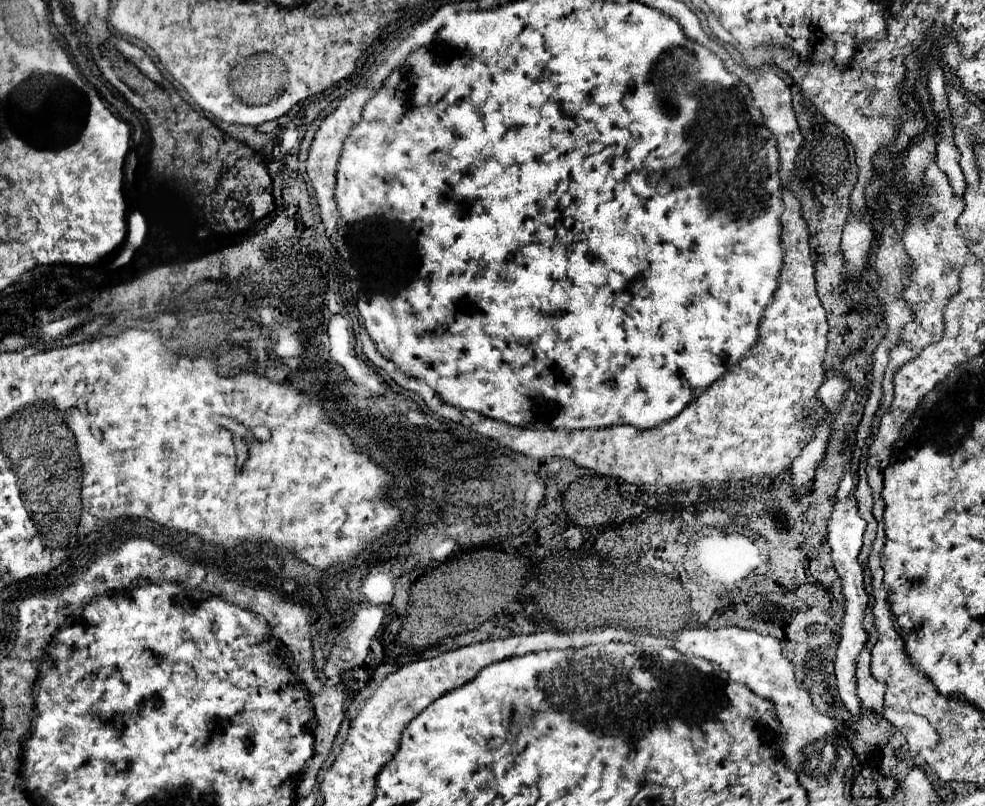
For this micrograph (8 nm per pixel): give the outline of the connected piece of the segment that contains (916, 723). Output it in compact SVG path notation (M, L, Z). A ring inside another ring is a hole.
M884 709L884 717L904 733L908 747L912 753L918 753L926 743L928 745L936 745L940 735L936 729L932 729L932 725L914 713L902 713L902 711L894 711L894 709Z

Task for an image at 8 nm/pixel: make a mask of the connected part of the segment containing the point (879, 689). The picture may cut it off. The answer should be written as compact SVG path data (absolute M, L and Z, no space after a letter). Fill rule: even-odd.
M864 649L858 655L858 669L856 669L856 677L858 677L858 697L862 701L864 709L872 709L874 713L882 715L882 699L884 699L884 691L886 685L876 681L870 673L870 649Z

